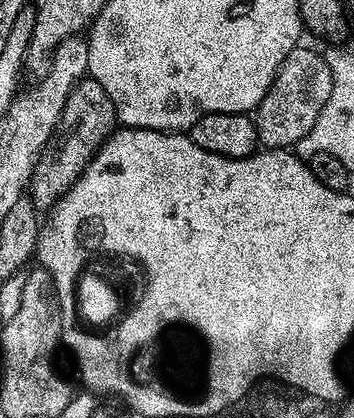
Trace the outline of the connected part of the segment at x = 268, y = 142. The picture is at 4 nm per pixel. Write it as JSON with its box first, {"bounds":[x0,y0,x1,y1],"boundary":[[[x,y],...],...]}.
{"bounds":[254,45,332,149],"boundary":[[[307,45],[294,48],[278,69],[266,97],[256,106],[254,118],[261,144],[268,149],[292,149],[318,121],[326,97],[330,97],[332,78],[323,54],[311,51]]]}

